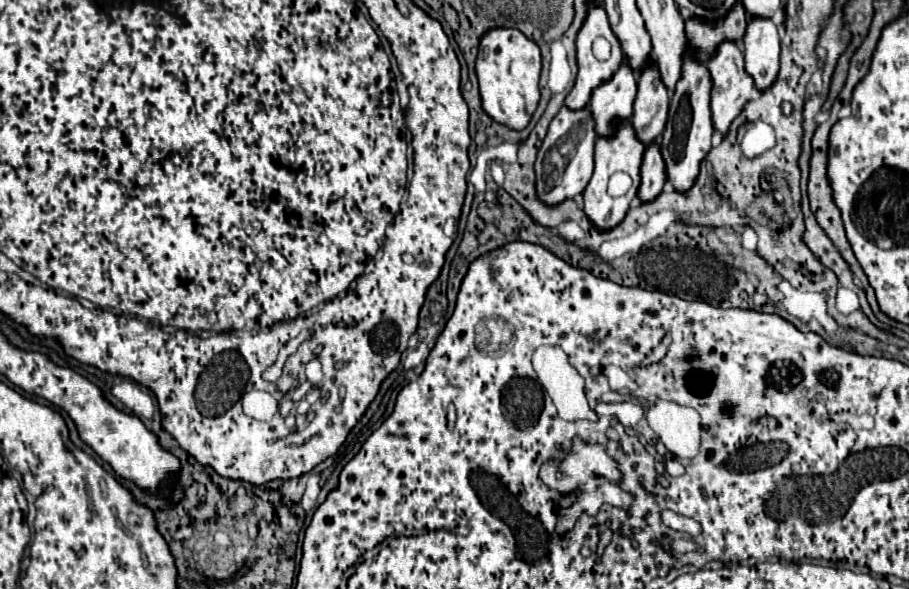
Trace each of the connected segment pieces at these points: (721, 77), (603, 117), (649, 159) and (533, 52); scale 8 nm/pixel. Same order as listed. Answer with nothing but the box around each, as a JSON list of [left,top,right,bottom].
[[706,40,754,132],[590,56,636,136],[640,142,666,202],[476,28,542,130]]

